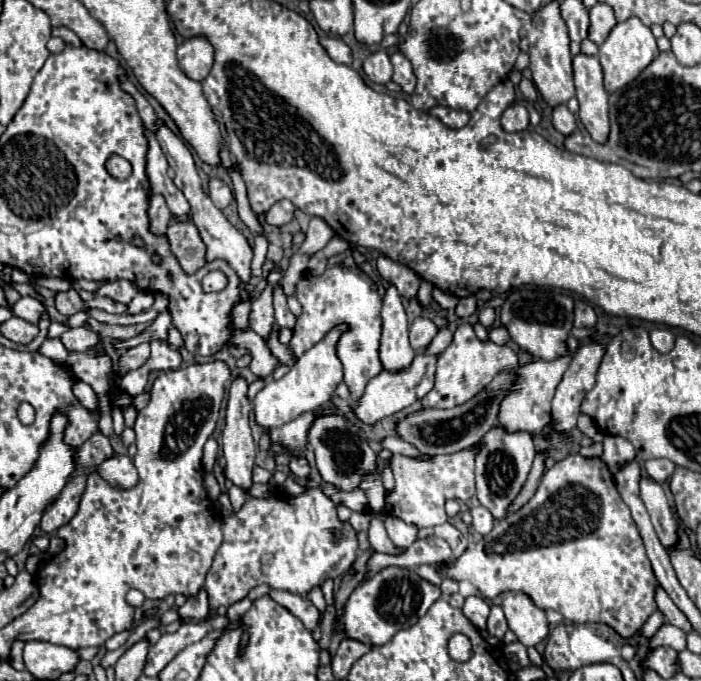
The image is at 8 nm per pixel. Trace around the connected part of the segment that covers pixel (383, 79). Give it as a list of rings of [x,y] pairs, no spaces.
[[[379,50],[379,52],[373,52],[371,56],[367,56],[363,62],[363,70],[365,70],[367,78],[377,84],[387,84],[393,74],[391,62],[389,62],[389,56],[385,50]]]

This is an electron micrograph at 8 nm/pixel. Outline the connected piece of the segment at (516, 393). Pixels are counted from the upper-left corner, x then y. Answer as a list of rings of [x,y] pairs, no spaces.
[[[570,335],[566,341],[569,352],[559,356],[557,360],[533,360],[527,362],[523,366],[519,366],[515,370],[517,380],[513,384],[513,388],[509,390],[509,394],[505,394],[505,398],[501,400],[501,408],[499,408],[499,416],[497,416],[497,424],[499,428],[503,428],[505,432],[529,432],[533,434],[541,434],[545,426],[549,426],[551,420],[551,400],[555,396],[557,384],[561,382],[565,370],[569,368],[571,362],[571,354],[578,348],[579,341]]]

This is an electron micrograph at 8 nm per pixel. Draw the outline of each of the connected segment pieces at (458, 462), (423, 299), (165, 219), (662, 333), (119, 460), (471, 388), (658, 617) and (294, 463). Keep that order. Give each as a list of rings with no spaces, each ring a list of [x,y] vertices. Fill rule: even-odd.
[[[475,444],[467,450],[459,450],[453,454],[445,456],[431,456],[431,458],[409,458],[403,454],[395,454],[391,458],[391,470],[395,476],[395,486],[385,494],[385,506],[383,514],[385,516],[395,516],[407,524],[415,524],[417,528],[429,528],[429,526],[439,526],[447,522],[445,514],[445,502],[447,500],[461,500],[467,502],[475,494],[475,458],[477,458],[477,448],[481,444]]]
[[[423,280],[423,282],[421,282],[421,286],[419,286],[419,292],[417,292],[417,298],[419,298],[419,302],[421,302],[421,306],[423,306],[425,310],[429,310],[429,302],[431,302],[431,288],[433,288],[433,284],[429,284],[427,280]]]
[[[155,194],[155,196],[151,196],[151,206],[149,206],[149,230],[153,232],[153,234],[157,234],[157,236],[161,236],[161,234],[165,234],[165,228],[167,228],[167,224],[169,224],[169,218],[171,218],[171,212],[169,212],[169,208],[167,208],[167,204],[165,204],[165,200],[163,200],[163,196],[159,196],[159,194]]]
[[[655,328],[655,330],[651,330],[651,344],[655,346],[657,352],[665,354],[665,352],[671,352],[671,348],[675,344],[675,336],[667,328]]]
[[[113,454],[97,466],[97,472],[111,486],[133,488],[137,484],[137,468],[133,466],[133,460],[125,454]]]
[[[471,324],[457,326],[451,344],[439,354],[437,358],[437,374],[435,374],[435,386],[429,394],[421,398],[421,404],[425,408],[455,408],[459,404],[465,404],[477,392],[481,392],[499,372],[517,368],[517,354],[509,346],[497,346],[493,342],[483,342],[477,338]]]
[[[655,610],[655,612],[649,616],[649,620],[645,622],[645,626],[643,626],[641,632],[643,632],[645,638],[651,638],[663,624],[665,624],[665,616],[663,616],[663,612],[661,612],[661,610]]]
[[[295,456],[291,460],[291,472],[295,476],[299,476],[299,478],[307,478],[309,476],[309,464],[307,464],[307,460],[303,456]]]

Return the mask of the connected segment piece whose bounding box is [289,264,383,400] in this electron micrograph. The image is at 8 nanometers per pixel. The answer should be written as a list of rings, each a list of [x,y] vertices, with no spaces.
[[[335,264],[327,266],[321,276],[305,274],[297,284],[295,296],[301,302],[305,314],[297,318],[297,326],[293,328],[293,336],[289,342],[291,354],[299,358],[305,350],[317,344],[335,324],[349,324],[349,332],[345,332],[337,344],[337,356],[341,358],[345,370],[343,382],[349,386],[351,398],[357,400],[363,394],[365,384],[383,370],[377,356],[381,338],[381,296],[377,294],[377,286],[359,268],[345,268],[341,264]]]

